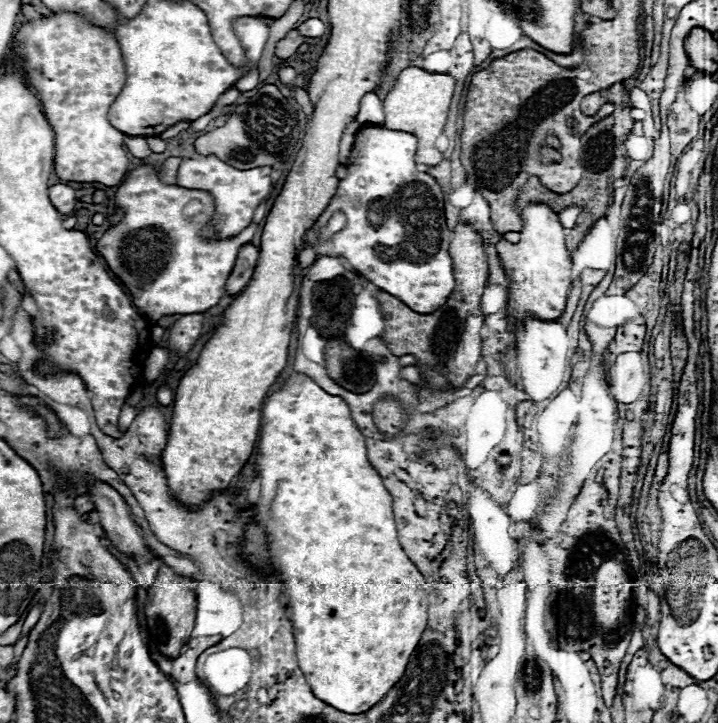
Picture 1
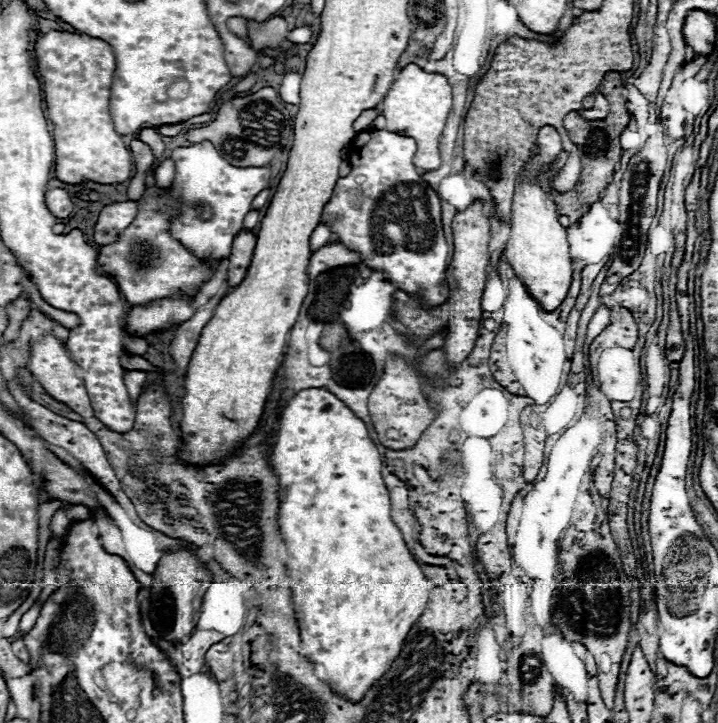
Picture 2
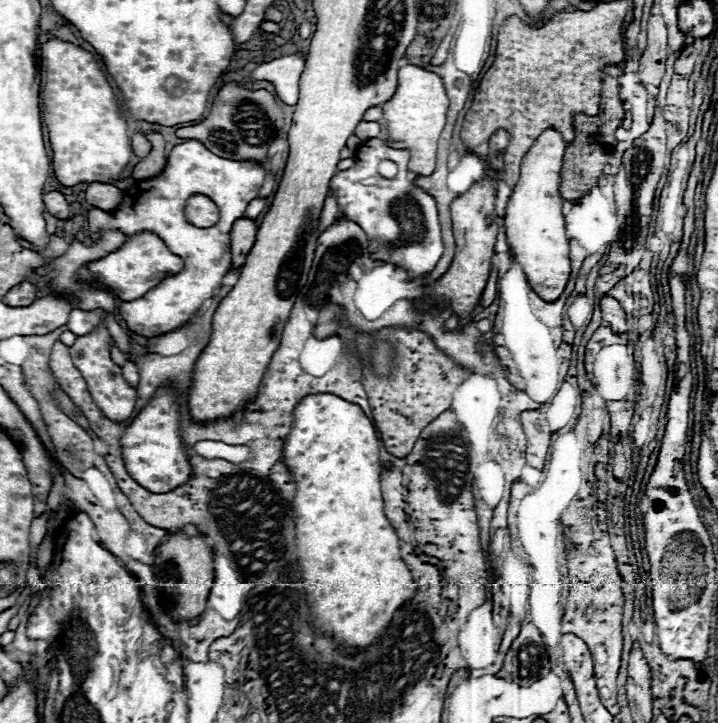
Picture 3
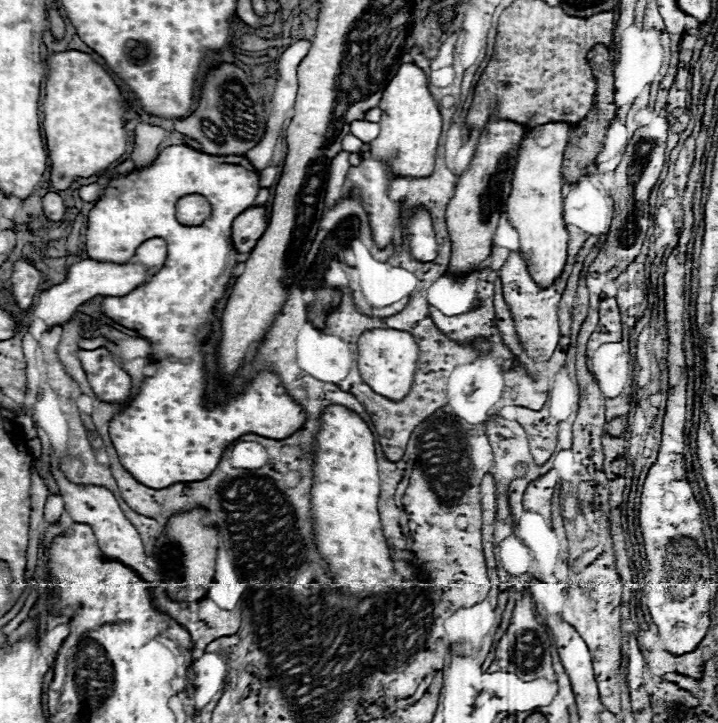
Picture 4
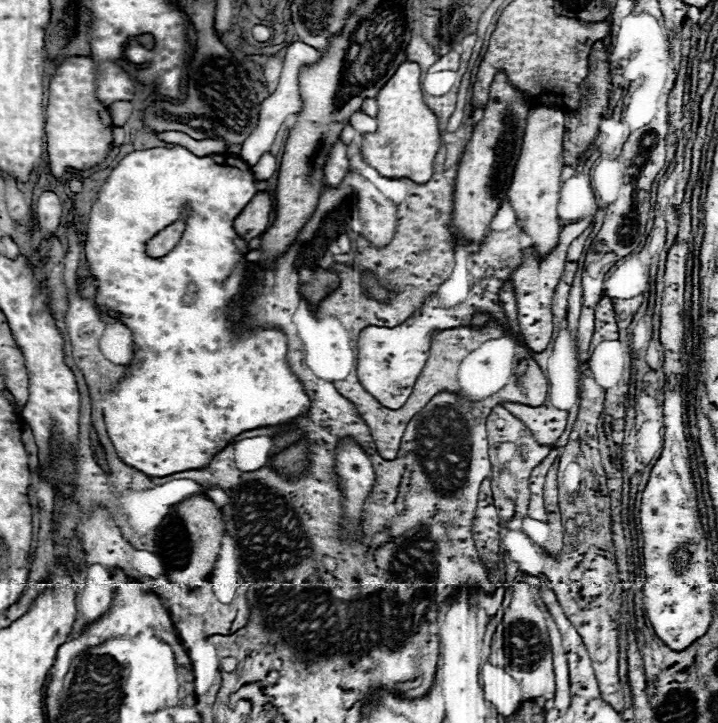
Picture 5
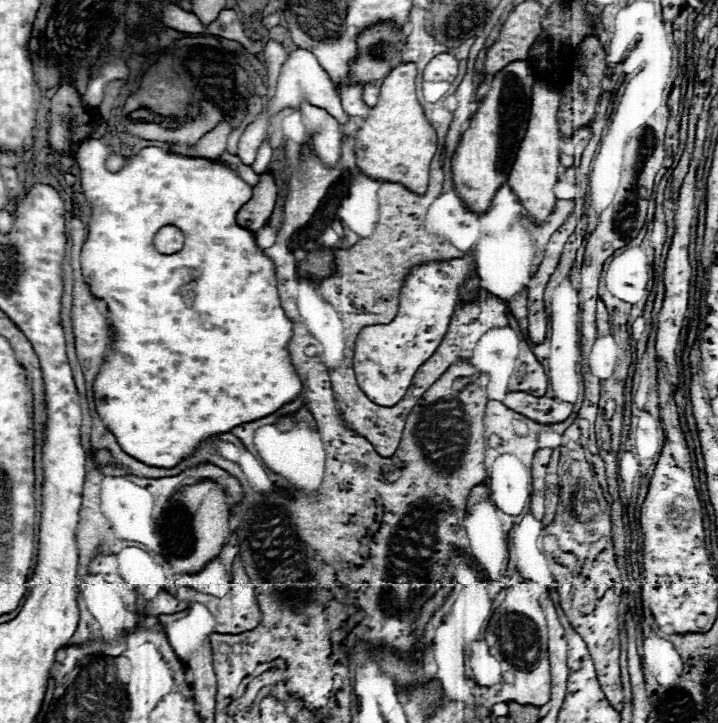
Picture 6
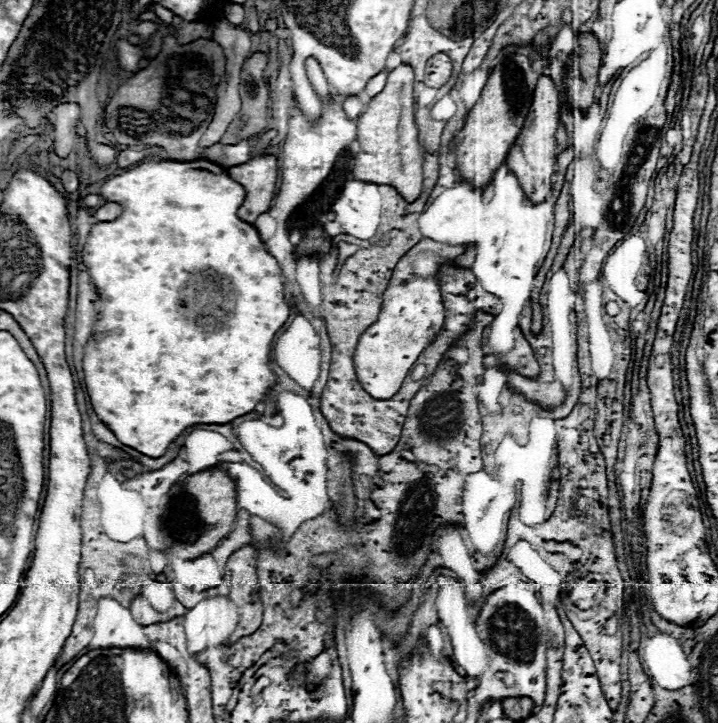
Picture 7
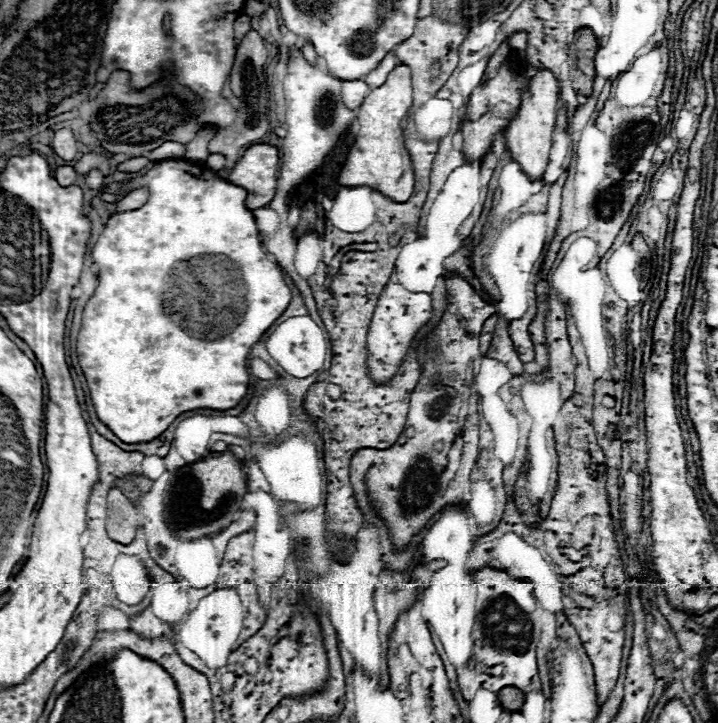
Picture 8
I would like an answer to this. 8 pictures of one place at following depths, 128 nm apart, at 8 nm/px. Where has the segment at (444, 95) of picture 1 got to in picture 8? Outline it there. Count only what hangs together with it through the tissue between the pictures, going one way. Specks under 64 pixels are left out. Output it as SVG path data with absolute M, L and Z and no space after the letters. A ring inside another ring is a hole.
M396 66L388 80L380 86L370 90L368 98L358 110L358 124L360 132L350 148L348 160L340 170L340 184L342 186L370 186L384 196L406 202L414 192L414 168L410 154L404 146L404 128L400 126L412 106L412 78L408 66Z

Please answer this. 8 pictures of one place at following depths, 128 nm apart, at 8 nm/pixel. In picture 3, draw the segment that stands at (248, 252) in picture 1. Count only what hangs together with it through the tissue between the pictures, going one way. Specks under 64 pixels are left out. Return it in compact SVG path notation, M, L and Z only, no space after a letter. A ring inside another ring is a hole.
M240 218L234 222L232 232L230 232L230 248L232 248L232 270L238 270L244 266L246 256L250 248L254 246L256 240L256 230L258 224L250 222L248 218Z

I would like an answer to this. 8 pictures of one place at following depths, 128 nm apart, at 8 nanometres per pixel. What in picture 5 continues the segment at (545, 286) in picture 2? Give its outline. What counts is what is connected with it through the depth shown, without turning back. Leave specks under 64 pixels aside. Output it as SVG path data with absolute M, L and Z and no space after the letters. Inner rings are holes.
M536 106L528 114L522 150L514 168L512 184L508 190L508 202L522 222L522 230L532 238L532 254L546 258L558 246L562 224L558 218L558 198L560 198L560 172L564 168L562 160L562 138L564 138L564 112L560 108Z

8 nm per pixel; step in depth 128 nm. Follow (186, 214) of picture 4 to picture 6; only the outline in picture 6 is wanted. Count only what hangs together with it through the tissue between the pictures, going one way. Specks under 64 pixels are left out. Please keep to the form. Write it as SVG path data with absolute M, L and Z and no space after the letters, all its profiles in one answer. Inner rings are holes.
M164 226L154 236L154 248L160 254L174 254L182 248L182 244L184 244L184 234L176 226Z

